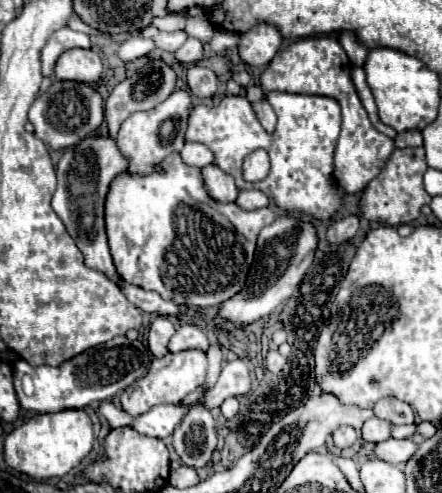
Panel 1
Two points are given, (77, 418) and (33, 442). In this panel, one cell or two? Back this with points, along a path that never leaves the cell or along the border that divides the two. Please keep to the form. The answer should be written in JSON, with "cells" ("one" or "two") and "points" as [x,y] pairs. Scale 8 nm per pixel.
{"cells":"one","points":[[57,436]]}

